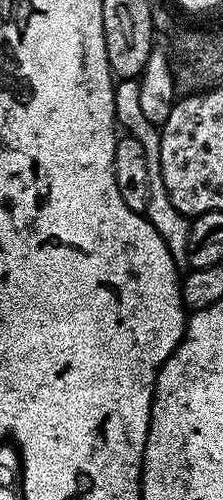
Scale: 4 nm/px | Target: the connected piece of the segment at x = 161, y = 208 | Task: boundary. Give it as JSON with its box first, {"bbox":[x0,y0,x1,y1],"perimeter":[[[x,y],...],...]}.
{"bbox":[113,79,190,264],"perimeter":[[[122,79],[113,88],[115,97],[115,113],[120,130],[126,136],[137,138],[143,145],[143,153],[147,163],[147,181],[149,182],[149,196],[147,197],[146,209],[143,212],[150,225],[163,237],[171,257],[177,264],[185,263],[187,257],[187,237],[189,236],[190,220],[175,205],[171,205],[171,197],[167,197],[167,189],[163,185],[161,176],[161,133],[158,124],[147,121],[143,108],[139,106],[139,82],[137,79]]]}

